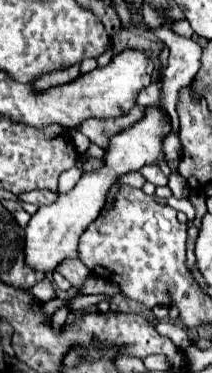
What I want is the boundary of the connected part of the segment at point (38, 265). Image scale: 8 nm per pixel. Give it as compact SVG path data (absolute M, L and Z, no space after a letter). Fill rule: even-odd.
M145 107L145 117L137 121L133 127L119 131L113 135L105 147L103 165L95 171L83 171L77 185L67 191L59 193L57 201L39 207L39 211L31 217L31 221L25 227L25 261L33 269L39 269L43 273L55 271L55 265L67 257L77 257L77 241L81 233L87 229L91 221L95 221L105 205L109 189L117 183L121 175L127 175L131 171L139 171L145 165L159 165L167 176L171 169L165 163L163 155L163 139L173 131L171 117L163 113L159 107Z

